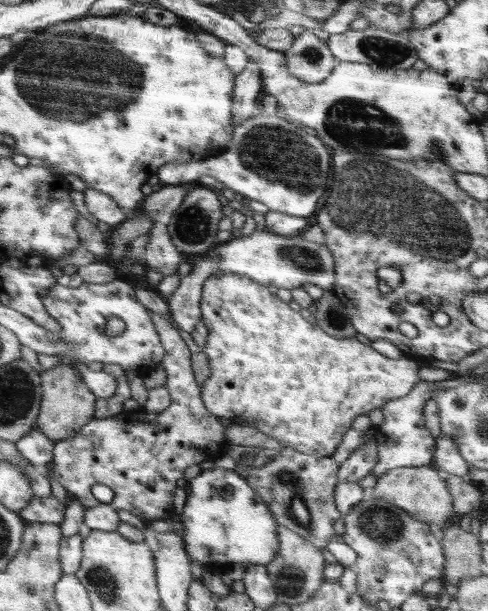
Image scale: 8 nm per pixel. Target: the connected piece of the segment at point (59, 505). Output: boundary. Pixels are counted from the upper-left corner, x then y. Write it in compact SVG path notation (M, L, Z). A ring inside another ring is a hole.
M50 494L48 497L32 498L20 515L27 522L60 525L65 518L65 509L64 502Z

